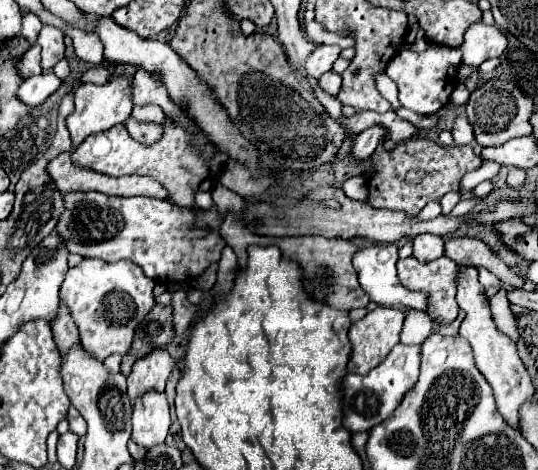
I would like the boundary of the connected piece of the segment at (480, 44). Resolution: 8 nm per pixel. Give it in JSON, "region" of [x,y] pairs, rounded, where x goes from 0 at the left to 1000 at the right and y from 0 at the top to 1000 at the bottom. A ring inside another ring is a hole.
{"region":[[[900,47],[877,51],[862,72],[862,94],[855,98],[859,132],[888,145],[900,128],[926,123],[941,98],[944,85],[922,55],[907,55]]]}

